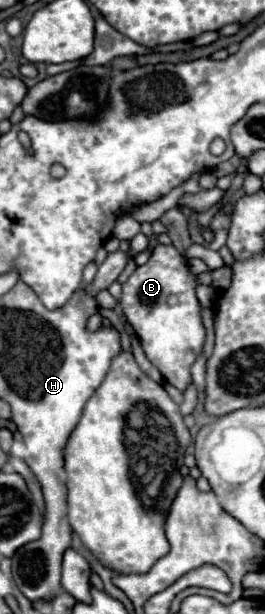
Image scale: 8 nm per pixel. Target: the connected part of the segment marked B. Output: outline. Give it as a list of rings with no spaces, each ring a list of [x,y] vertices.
[[[158,244],[150,260],[138,266],[122,284],[122,312],[140,338],[146,358],[162,372],[164,380],[180,392],[190,384],[190,366],[202,352],[206,336],[200,318],[200,302],[194,294],[196,286],[196,276],[188,270],[178,250],[164,244]]]

